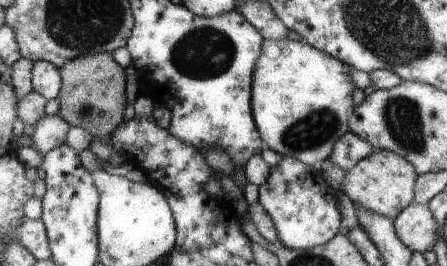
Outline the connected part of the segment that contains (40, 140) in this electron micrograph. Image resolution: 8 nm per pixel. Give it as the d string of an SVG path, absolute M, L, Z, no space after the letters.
M45 115L34 125L34 128L35 133L31 136L35 144L33 148L40 152L44 158L47 152L66 143L72 126L59 115Z

